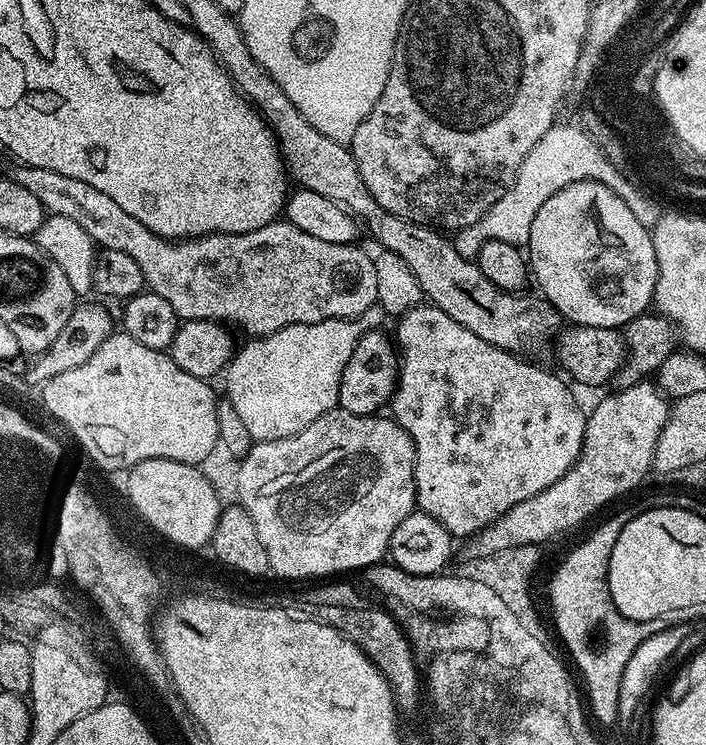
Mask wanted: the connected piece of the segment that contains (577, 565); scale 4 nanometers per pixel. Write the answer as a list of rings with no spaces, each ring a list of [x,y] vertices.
[[[620,512],[604,520],[581,544],[564,556],[548,584],[548,600],[552,603],[552,620],[562,643],[568,647],[584,684],[588,687],[591,719],[600,724],[615,725],[619,718],[619,690],[622,674],[638,646],[658,631],[651,620],[631,620],[614,606],[608,585],[608,563],[614,542],[622,534],[629,513]]]

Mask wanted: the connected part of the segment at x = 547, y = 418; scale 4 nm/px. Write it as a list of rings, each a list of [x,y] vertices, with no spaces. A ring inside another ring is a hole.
[[[428,302],[409,309],[395,322],[398,375],[390,416],[410,434],[414,446],[416,508],[442,522],[449,537],[471,538],[483,532],[506,510],[542,494],[575,466],[584,445],[586,412],[554,373],[478,338]]]

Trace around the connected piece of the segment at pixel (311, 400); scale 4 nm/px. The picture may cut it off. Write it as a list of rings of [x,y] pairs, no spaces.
[[[377,306],[358,314],[353,320],[327,320],[326,322],[314,322],[313,324],[295,324],[294,326],[286,326],[269,336],[249,339],[247,341],[248,345],[241,352],[239,349],[229,360],[228,367],[223,373],[222,381],[224,380],[224,388],[228,391],[225,392],[226,399],[233,403],[235,412],[242,418],[243,425],[249,430],[253,441],[281,440],[287,436],[296,436],[306,426],[310,426],[310,422],[322,418],[322,414],[331,412],[333,408],[337,407],[340,403],[340,379],[346,370],[346,362],[350,362],[350,354],[354,354],[354,346],[358,346],[358,342],[368,332],[377,331],[381,327],[380,323],[383,320],[386,320],[386,313],[383,308]]]

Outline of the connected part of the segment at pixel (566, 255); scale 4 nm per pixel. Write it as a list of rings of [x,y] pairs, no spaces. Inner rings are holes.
[[[597,180],[570,182],[570,186],[562,186],[558,194],[542,202],[530,226],[526,259],[534,284],[536,280],[544,299],[573,325],[623,329],[635,316],[643,316],[649,311],[656,295],[658,258],[654,254],[650,229],[634,218],[634,210],[630,210],[614,190]]]

